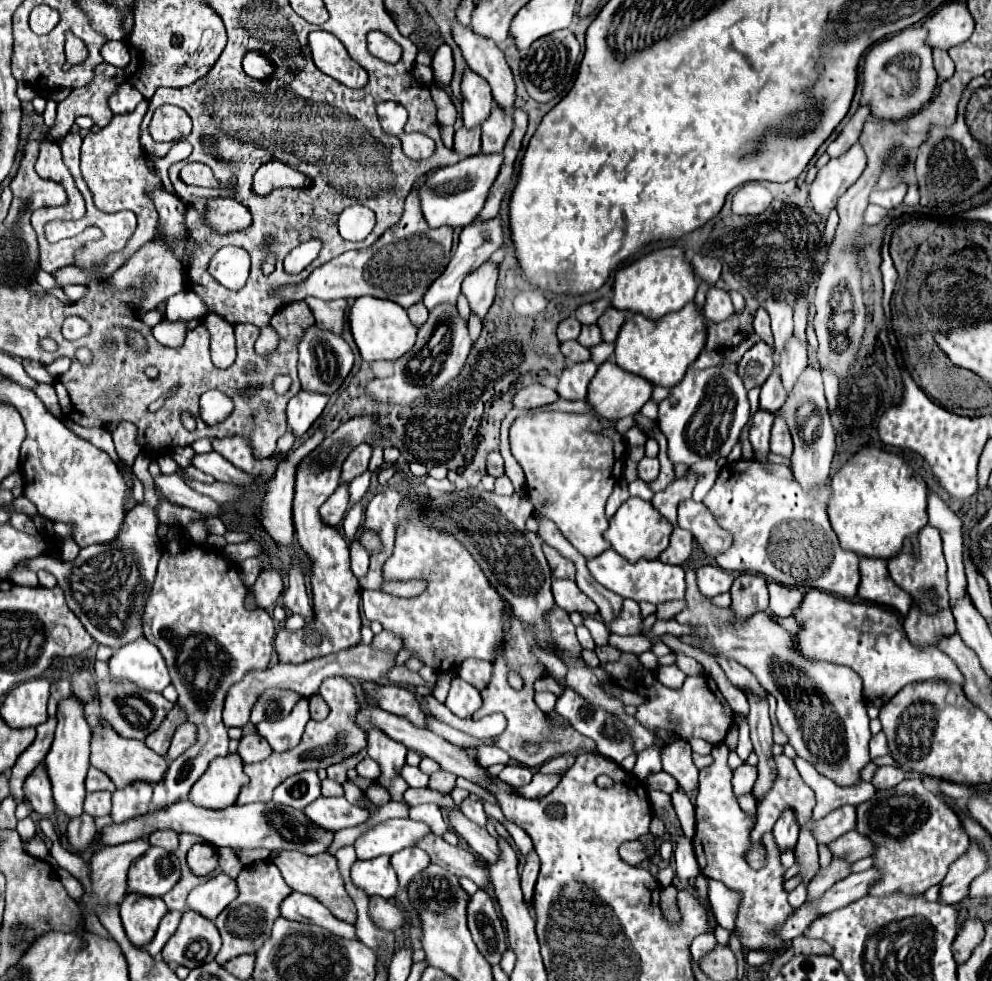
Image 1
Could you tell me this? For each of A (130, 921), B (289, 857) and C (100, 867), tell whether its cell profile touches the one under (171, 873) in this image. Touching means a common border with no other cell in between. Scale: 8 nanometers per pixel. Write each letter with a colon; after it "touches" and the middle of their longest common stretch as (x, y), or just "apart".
A: touches (144, 895)
B: apart
C: touches (130, 866)

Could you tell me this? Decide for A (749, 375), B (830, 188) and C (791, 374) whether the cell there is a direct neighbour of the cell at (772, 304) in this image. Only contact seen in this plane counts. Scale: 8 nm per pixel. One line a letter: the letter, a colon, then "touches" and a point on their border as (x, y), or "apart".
A: touches (773, 352)
B: apart
C: touches (784, 345)

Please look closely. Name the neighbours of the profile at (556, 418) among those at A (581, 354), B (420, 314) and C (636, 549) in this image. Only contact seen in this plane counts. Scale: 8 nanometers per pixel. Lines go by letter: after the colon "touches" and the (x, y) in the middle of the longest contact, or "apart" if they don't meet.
A: apart
B: apart
C: touches (603, 533)

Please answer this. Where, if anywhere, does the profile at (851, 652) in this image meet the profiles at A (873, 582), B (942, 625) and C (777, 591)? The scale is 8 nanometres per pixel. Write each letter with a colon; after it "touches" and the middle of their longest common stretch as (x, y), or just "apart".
A: touches (881, 606)
B: touches (909, 639)
C: touches (799, 603)

